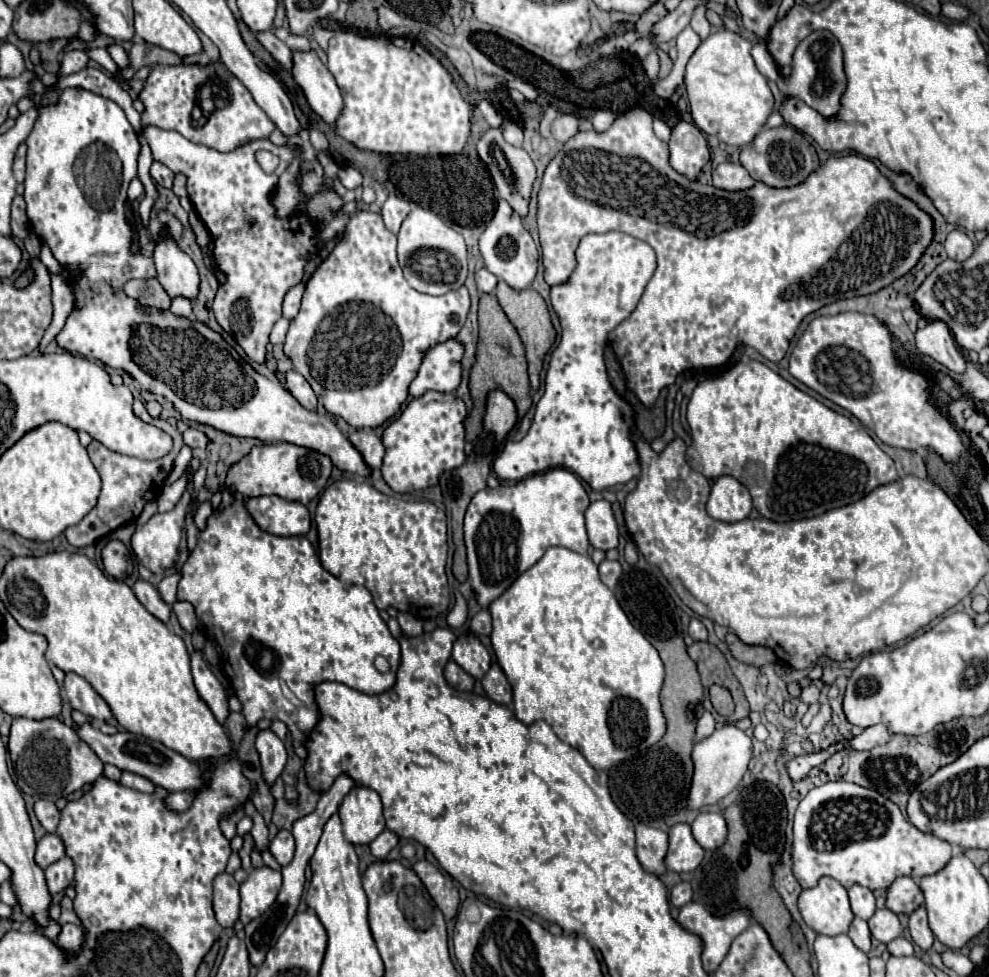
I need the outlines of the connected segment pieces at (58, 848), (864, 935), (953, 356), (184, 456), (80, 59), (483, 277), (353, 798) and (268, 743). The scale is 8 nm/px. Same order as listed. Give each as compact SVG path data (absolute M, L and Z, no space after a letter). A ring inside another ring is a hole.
M47 833L39 843L37 843L37 863L39 867L49 867L51 863L59 861L65 855L65 847L61 843L61 839L55 833Z
M855 917L847 935L855 943L855 947L859 947L863 953L869 953L869 949L871 949L871 931L869 931L867 921Z
M933 321L931 325L925 325L923 329L917 329L915 333L915 343L921 355L931 357L933 361L941 363L953 373L963 375L967 369L965 359L961 357L957 343L943 321Z
M185 445L185 447L179 451L177 459L175 459L175 467L173 467L171 475L167 477L167 483L173 483L173 481L177 481L177 479L181 477L181 473L185 471L185 467L189 465L189 461L191 461L191 449Z
M67 51L63 55L63 61L61 61L59 77L67 77L71 73L77 73L83 67L87 67L87 63L89 63L89 55L87 53L83 53L83 51Z
M479 269L475 273L475 281L477 281L477 289L481 293L493 293L495 285L497 285L497 277L493 273L489 273L487 269Z
M353 787L339 807L345 839L351 845L369 845L383 829L381 799L375 791L365 787Z
M259 731L255 749L259 753L259 763L261 763L261 773L263 781L267 787L273 787L277 777L283 773L288 760L288 753L283 741L273 733L273 731Z

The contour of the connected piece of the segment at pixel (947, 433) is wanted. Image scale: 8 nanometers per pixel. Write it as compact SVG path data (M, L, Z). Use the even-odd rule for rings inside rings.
M839 313L835 317L815 317L789 357L789 373L825 399L853 413L891 447L933 449L945 461L957 461L963 451L961 433L949 417L941 415L929 403L929 383L919 373L895 361L889 329L873 315Z

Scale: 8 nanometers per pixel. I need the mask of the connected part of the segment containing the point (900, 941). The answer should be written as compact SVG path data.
M897 937L887 945L887 951L891 955L913 955L913 943L907 941L905 937Z

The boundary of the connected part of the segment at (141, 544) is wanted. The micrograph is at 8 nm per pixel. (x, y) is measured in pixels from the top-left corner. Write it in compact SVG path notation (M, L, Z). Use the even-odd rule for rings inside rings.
M189 493L183 495L179 505L169 513L155 513L141 529L135 531L131 547L137 559L151 573L165 573L173 567L185 523Z

